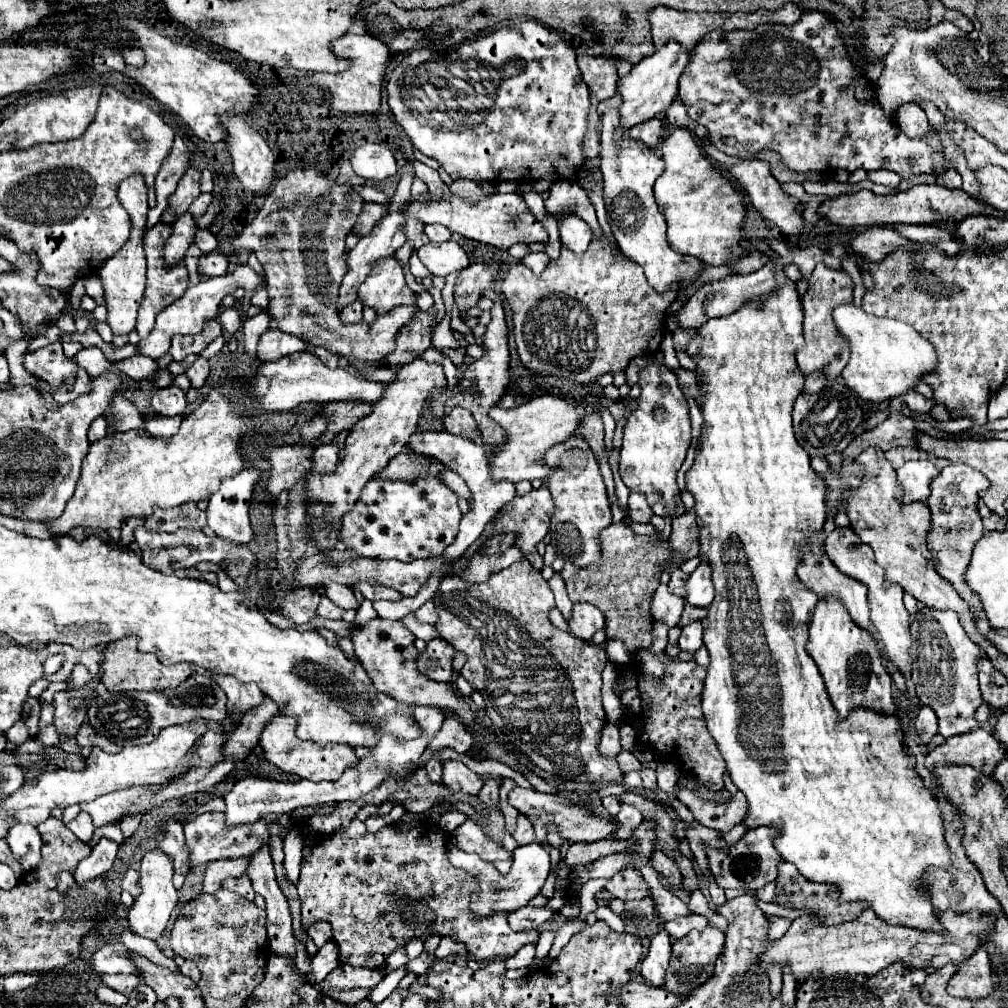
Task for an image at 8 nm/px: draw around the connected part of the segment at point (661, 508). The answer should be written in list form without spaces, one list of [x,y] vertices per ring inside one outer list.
[[[655,359],[639,371],[639,387],[641,395],[623,429],[619,473],[631,491],[641,491],[647,495],[655,515],[679,517],[685,513],[685,509],[679,497],[675,475],[691,445],[689,407],[675,373]]]

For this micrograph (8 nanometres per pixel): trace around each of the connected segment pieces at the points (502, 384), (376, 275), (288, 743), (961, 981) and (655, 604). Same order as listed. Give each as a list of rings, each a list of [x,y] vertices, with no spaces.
[[[495,303],[491,307],[491,323],[487,325],[487,331],[483,335],[483,357],[467,365],[461,381],[459,381],[459,395],[461,395],[461,407],[469,409],[473,413],[473,419],[479,425],[479,431],[483,433],[483,443],[497,443],[501,439],[501,427],[497,423],[489,423],[485,415],[489,413],[489,407],[493,407],[501,395],[505,393],[505,387],[509,385],[509,347],[507,347],[507,325],[503,317],[503,307]]]
[[[383,257],[371,265],[367,279],[357,287],[357,299],[377,315],[401,305],[415,305],[417,295],[407,287],[395,257]]]
[[[275,715],[265,725],[265,729],[259,737],[259,747],[263,751],[263,757],[269,763],[283,769],[285,773],[293,773],[293,775],[299,775],[301,779],[309,779],[309,781],[333,781],[333,779],[341,777],[341,771],[345,771],[345,767],[349,763],[357,761],[353,747],[349,747],[349,745],[319,745],[313,741],[303,741],[295,735],[295,727],[297,727],[297,717]]]
[[[979,947],[967,961],[963,961],[957,973],[951,977],[947,985],[947,993],[961,999],[983,999],[993,993],[991,981],[991,961],[983,947]]]
[[[659,585],[655,595],[653,595],[653,601],[651,601],[651,613],[653,613],[653,619],[657,621],[663,621],[665,625],[673,627],[677,625],[681,613],[683,613],[683,607],[685,607],[685,601],[677,595],[673,595],[667,585]]]

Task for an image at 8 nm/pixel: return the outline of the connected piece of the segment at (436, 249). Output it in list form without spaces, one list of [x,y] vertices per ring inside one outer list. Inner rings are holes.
[[[455,241],[427,243],[421,249],[417,249],[417,255],[433,275],[443,275],[443,277],[457,269],[465,269],[469,265],[467,253]]]

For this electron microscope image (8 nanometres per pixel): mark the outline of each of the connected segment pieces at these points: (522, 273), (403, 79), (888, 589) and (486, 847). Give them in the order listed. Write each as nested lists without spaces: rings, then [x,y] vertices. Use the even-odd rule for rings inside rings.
[[[601,233],[601,237],[593,235],[593,241],[583,255],[573,255],[573,251],[561,249],[559,259],[549,261],[545,271],[537,277],[523,263],[509,265],[499,283],[499,289],[513,311],[515,343],[523,365],[537,373],[543,371],[557,377],[567,377],[575,383],[585,385],[593,383],[599,375],[617,375],[625,371],[629,361],[635,357],[655,355],[659,351],[661,339],[665,335],[665,313],[669,305],[677,299],[679,287],[681,283],[673,283],[669,291],[663,291],[663,295],[653,291],[641,265],[625,257],[619,251],[617,243],[607,241],[605,233]]]
[[[525,21],[515,27],[501,27],[493,29],[473,41],[465,41],[455,51],[429,51],[429,49],[415,49],[403,61],[387,75],[387,93],[389,93],[389,107],[395,115],[395,121],[403,127],[415,149],[419,149],[423,155],[439,161],[439,165],[451,175],[453,181],[457,179],[469,179],[477,183],[503,183],[503,181],[539,181],[543,177],[551,177],[551,181],[559,179],[575,179],[577,173],[583,169],[587,157],[583,153],[583,139],[587,135],[589,125],[589,87],[581,79],[581,71],[577,67],[577,55],[571,45],[565,43],[561,35],[555,31],[535,23]]]
[[[835,527],[827,539],[825,539],[825,553],[827,557],[833,561],[833,565],[847,577],[861,581],[863,585],[867,585],[869,589],[869,607],[871,607],[871,621],[875,623],[883,645],[885,645],[885,653],[889,655],[889,659],[893,659],[893,663],[897,663],[897,667],[901,667],[901,673],[907,679],[907,691],[909,691],[909,701],[911,705],[917,705],[919,699],[917,695],[913,695],[913,683],[909,683],[909,613],[903,607],[903,589],[889,581],[885,575],[885,569],[877,563],[873,563],[873,549],[869,545],[863,545],[861,539],[857,539],[857,535],[853,535],[853,531],[849,527]]]
[[[467,819],[461,827],[451,833],[451,843],[459,845],[467,853],[477,853],[485,861],[497,859],[513,859],[513,853],[507,851],[503,845],[495,843],[475,821]]]

